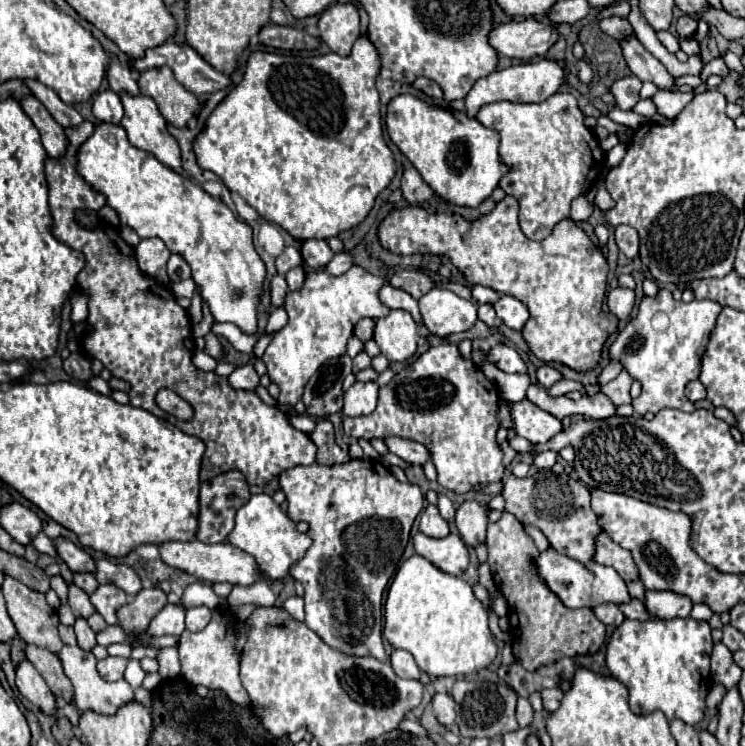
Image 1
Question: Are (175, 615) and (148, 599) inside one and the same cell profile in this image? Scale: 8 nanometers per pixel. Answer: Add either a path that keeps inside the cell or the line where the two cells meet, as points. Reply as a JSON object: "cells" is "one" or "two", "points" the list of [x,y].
{"cells":"two","points":[[152,637],[152,634],[149,632],[151,620],[168,603]]}

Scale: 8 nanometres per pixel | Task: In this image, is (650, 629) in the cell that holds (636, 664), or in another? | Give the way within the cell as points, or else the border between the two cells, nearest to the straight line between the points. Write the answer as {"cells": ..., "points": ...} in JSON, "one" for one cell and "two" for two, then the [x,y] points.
{"cells":"one","points":[[644,647]]}

